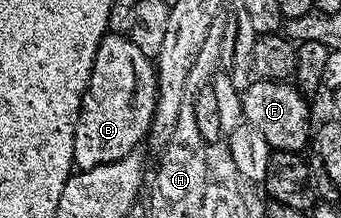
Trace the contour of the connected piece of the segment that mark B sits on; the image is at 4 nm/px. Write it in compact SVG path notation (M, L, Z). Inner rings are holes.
M107 32L102 41L98 44L98 50L94 56L94 62L92 63L92 71L90 72L90 78L88 79L88 87L84 91L82 96L82 106L78 112L78 122L74 128L74 163L79 170L91 169L97 165L107 165L113 161L119 161L124 159L124 155L135 152L139 148L138 144L143 144L143 141L147 138L150 131L150 121L154 118L154 108L158 102L158 79L156 76L156 65L151 58L144 55L144 51L140 51L140 47L136 47L136 43L130 41L129 36Z

